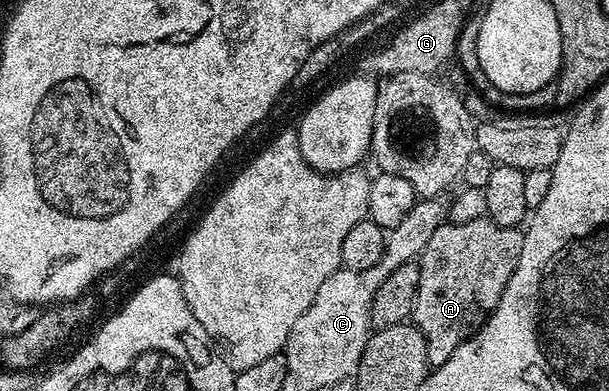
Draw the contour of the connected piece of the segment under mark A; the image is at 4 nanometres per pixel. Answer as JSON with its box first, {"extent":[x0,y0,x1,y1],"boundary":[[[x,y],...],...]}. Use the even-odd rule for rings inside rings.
{"extent":[410,216,524,367],"boundary":[[[486,216],[473,219],[473,223],[445,223],[433,231],[429,243],[425,243],[425,251],[420,253],[417,264],[421,271],[421,283],[417,287],[417,299],[413,303],[410,320],[425,335],[425,351],[427,364],[434,367],[445,363],[461,343],[465,343],[475,335],[487,322],[487,316],[495,310],[513,271],[517,267],[517,259],[521,259],[524,230],[519,227],[501,227]]]}

